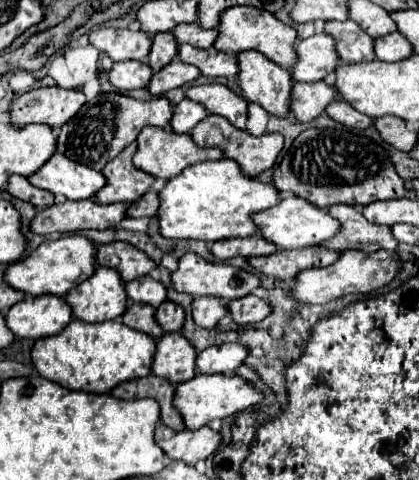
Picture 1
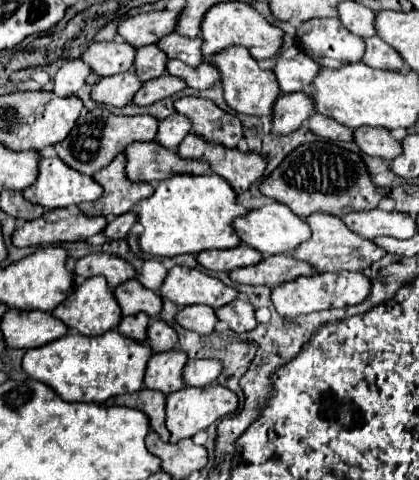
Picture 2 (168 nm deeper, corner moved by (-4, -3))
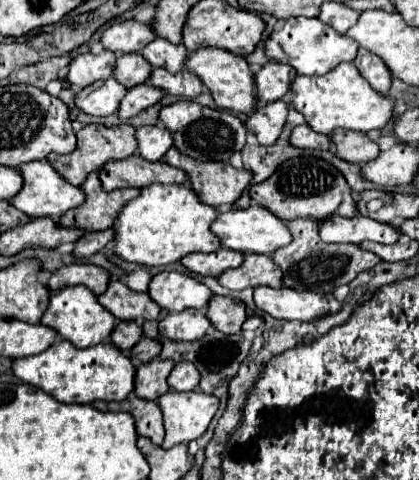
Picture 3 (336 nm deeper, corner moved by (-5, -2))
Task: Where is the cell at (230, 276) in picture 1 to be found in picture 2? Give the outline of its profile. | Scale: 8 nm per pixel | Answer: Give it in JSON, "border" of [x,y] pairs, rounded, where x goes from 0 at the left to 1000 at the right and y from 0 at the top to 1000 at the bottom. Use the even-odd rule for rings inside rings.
{"border":[[[415,554],[401,563],[401,575],[387,588],[377,613],[430,642],[458,633],[525,642],[568,617],[558,600],[535,596],[520,579],[506,579],[473,558],[444,554]]]}

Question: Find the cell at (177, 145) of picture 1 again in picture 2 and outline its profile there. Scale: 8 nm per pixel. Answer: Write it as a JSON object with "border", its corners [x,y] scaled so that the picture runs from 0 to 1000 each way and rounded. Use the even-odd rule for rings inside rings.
{"border":[[[320,296],[291,321],[301,325],[301,371],[310,379],[372,383],[420,363],[496,363],[487,338],[434,333],[420,317],[382,313],[372,296]]]}

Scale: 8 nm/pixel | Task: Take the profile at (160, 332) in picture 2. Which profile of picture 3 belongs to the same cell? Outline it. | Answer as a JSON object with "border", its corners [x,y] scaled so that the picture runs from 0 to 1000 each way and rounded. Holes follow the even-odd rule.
{"border":[[[337,702],[332,715],[313,727],[313,744],[327,756],[351,756],[360,748],[370,748],[384,735],[384,710],[360,706],[360,702]]]}

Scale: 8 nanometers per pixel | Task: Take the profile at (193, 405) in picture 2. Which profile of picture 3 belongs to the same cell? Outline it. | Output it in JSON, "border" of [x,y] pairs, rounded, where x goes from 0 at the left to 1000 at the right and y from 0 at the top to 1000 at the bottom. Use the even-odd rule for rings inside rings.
{"border":[[[475,810],[451,819],[403,815],[379,827],[379,848],[389,856],[399,898],[384,931],[408,935],[427,923],[451,923],[489,902],[523,852],[523,831],[499,819],[480,819]]]}

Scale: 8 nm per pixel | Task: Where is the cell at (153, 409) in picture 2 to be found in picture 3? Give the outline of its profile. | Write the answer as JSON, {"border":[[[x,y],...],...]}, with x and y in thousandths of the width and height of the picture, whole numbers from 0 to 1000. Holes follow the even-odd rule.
{"border":[[[313,819],[298,835],[260,840],[260,856],[308,856],[322,873],[322,890],[332,906],[356,910],[370,927],[389,923],[394,894],[389,894],[389,860],[375,835],[351,835]]]}

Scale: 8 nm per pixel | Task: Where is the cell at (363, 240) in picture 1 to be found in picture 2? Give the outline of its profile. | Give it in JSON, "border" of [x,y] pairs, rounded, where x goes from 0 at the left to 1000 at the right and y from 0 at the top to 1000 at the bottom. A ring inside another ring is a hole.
{"border":[[[745,446],[735,458],[735,471],[745,479],[745,496],[716,508],[702,525],[697,538],[721,542],[740,550],[759,571],[773,567],[811,567],[811,563],[835,563],[835,567],[869,567],[878,554],[916,538],[916,521],[902,513],[888,513],[888,500],[859,496],[854,488],[840,488],[807,450],[792,446]]]}

